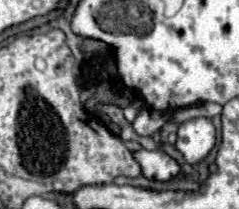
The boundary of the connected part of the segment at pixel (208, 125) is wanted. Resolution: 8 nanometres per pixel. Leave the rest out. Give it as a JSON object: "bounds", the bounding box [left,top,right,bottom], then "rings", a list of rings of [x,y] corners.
{"bounds":[176,117,216,165],"rings":[[[196,117],[180,125],[176,149],[192,165],[200,163],[216,143],[216,129],[212,119]]]}

